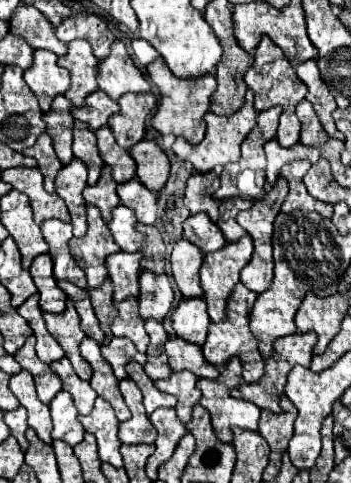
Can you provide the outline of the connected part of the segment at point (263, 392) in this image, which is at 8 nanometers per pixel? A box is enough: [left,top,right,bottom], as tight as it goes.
[231,333,317,413]

